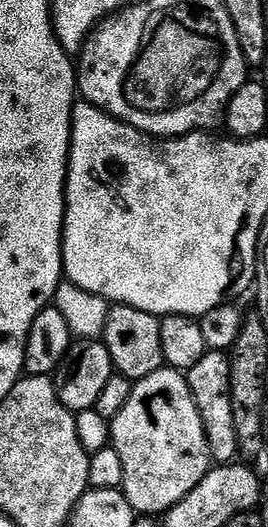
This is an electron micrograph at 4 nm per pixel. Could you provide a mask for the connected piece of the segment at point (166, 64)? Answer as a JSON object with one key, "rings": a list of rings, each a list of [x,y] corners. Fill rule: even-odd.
{"rings":[[[167,24],[157,34],[153,44],[149,44],[149,38],[145,38],[143,44],[139,44],[139,54],[137,54],[139,72],[137,72],[135,86],[133,86],[133,78],[131,78],[129,90],[135,90],[135,92],[129,92],[129,100],[135,102],[137,106],[143,106],[143,108],[155,108],[155,106],[163,104],[167,90],[175,82],[175,78],[183,74],[185,68],[203,66],[205,60],[221,60],[223,56],[228,57],[228,45],[225,45],[225,39],[199,40],[199,38],[191,36],[189,32],[185,32],[183,28],[179,28],[175,24]],[[141,72],[147,72],[147,76],[141,76]],[[153,96],[157,96],[157,98],[153,98]]]}

